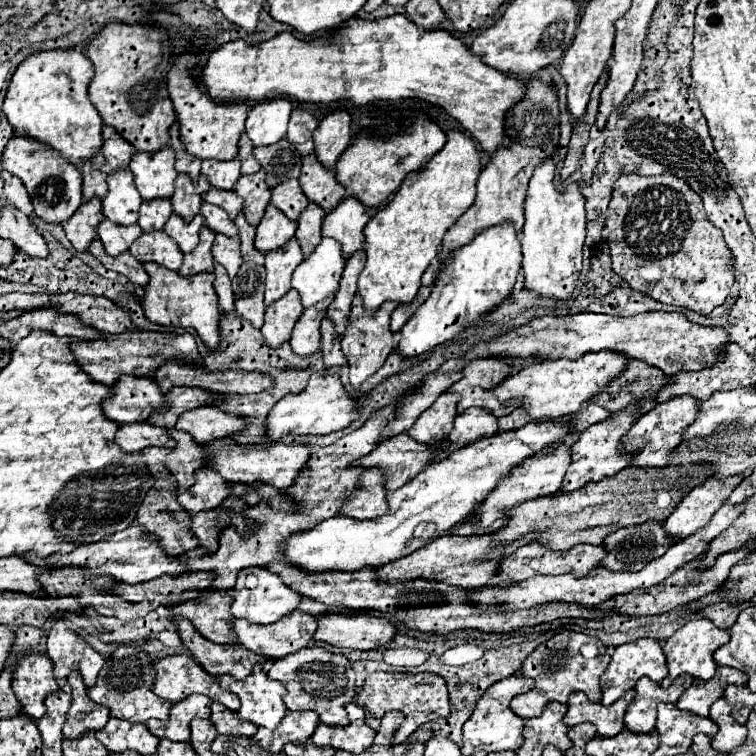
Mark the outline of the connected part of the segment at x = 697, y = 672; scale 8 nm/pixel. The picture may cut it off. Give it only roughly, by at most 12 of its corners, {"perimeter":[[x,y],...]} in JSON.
{"perimeter":[[691,620],[663,644],[669,676],[709,680],[729,632]]}

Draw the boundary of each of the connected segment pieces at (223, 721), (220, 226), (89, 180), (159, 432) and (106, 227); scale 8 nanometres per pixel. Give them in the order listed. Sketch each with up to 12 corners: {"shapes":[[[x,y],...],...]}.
{"shapes":[[[211,702],[213,726],[219,734],[247,736],[255,724],[237,718],[235,712]],[[203,202],[205,226],[229,238],[237,226],[223,208]],[[83,162],[83,198],[107,194],[105,174],[93,162]],[[149,422],[121,424],[115,444],[123,452],[171,448],[165,428]],[[99,224],[99,240],[109,256],[129,250],[141,236],[139,224]]]}

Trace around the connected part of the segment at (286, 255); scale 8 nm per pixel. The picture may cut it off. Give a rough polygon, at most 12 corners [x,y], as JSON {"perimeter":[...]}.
{"perimeter":[[295,238],[265,256],[265,304],[291,290],[303,254]]}

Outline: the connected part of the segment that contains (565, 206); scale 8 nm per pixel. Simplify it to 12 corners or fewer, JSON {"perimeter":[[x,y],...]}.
{"perimeter":[[535,170],[521,232],[525,288],[571,298],[585,240],[577,184]]}

